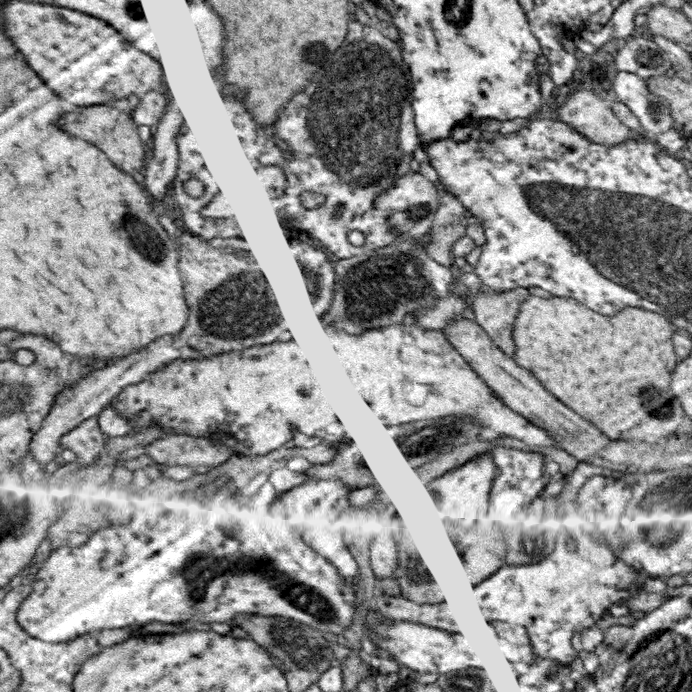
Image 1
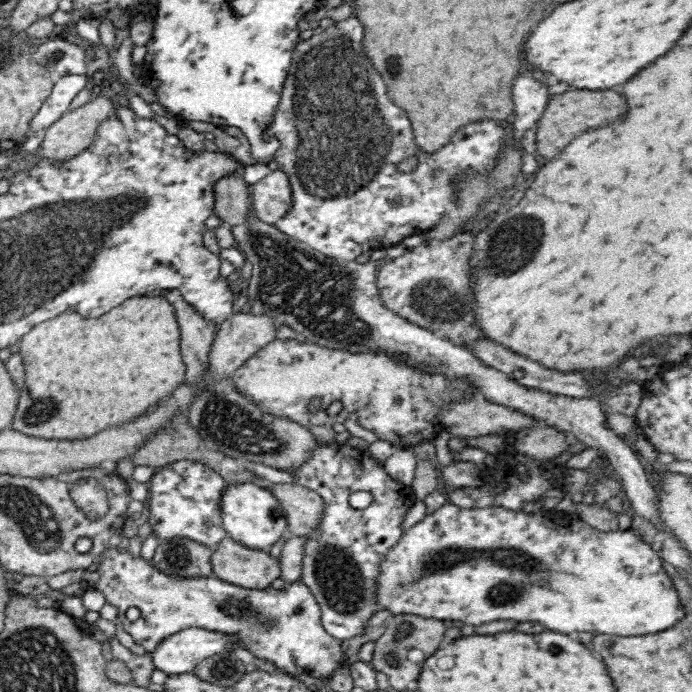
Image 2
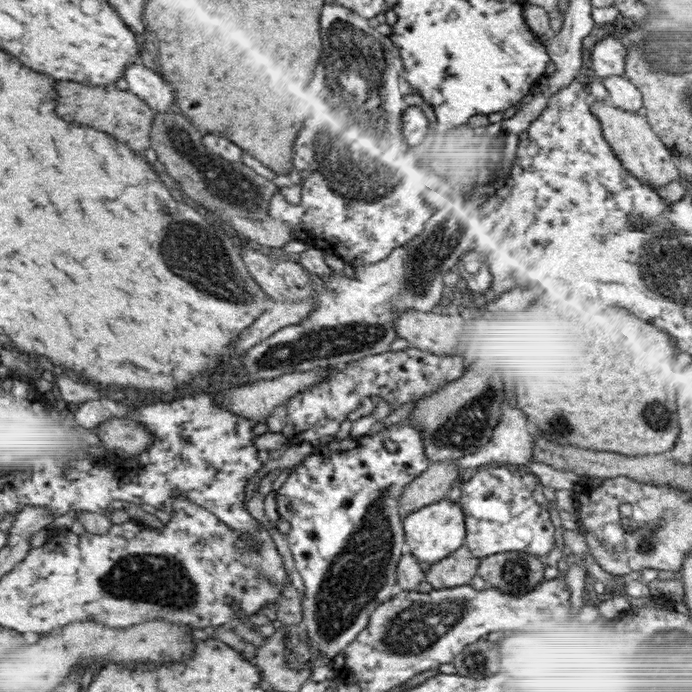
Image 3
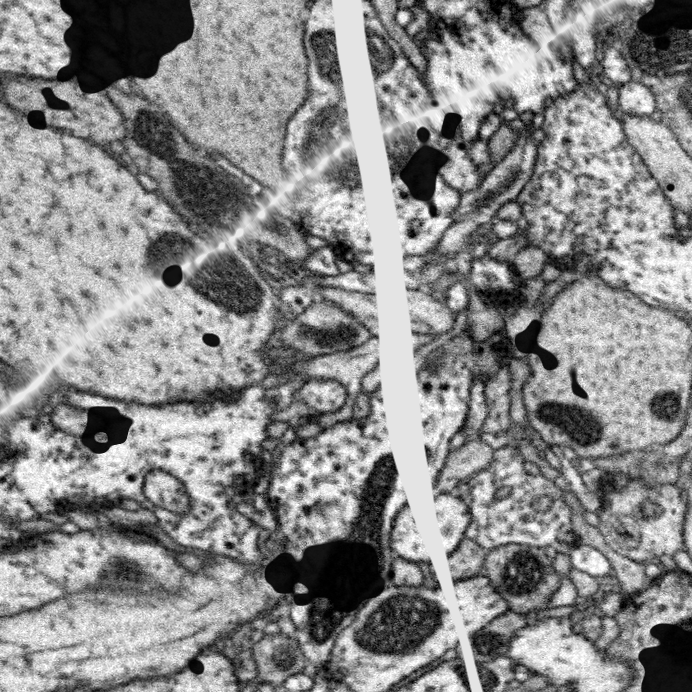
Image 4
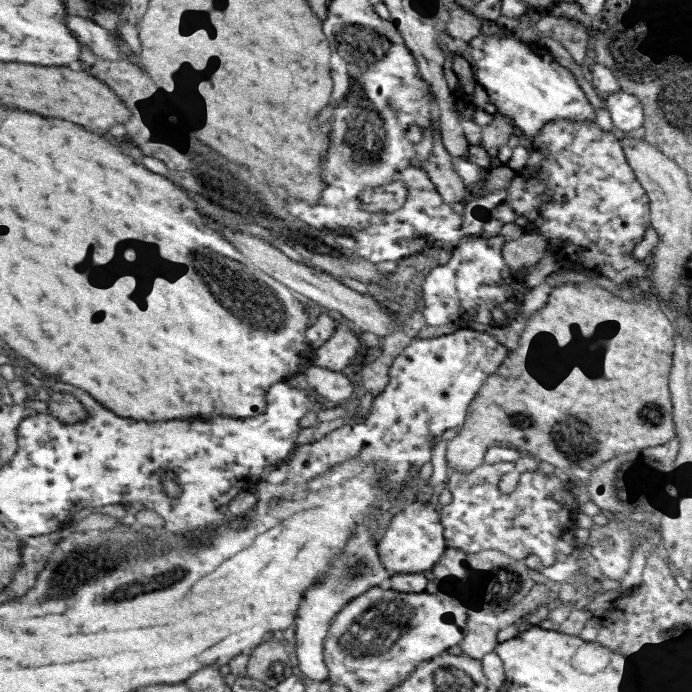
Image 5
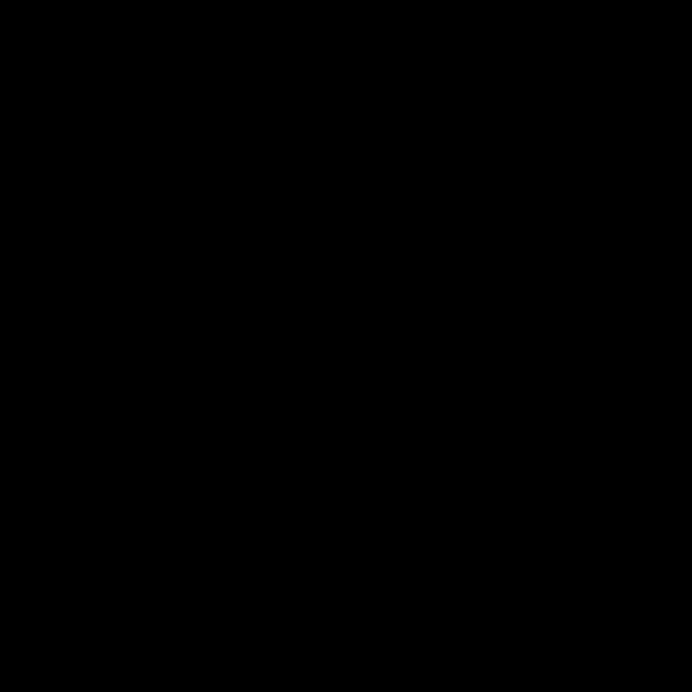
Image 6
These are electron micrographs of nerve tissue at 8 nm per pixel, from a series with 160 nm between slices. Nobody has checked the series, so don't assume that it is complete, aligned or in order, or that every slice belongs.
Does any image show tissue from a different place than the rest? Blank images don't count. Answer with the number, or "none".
none

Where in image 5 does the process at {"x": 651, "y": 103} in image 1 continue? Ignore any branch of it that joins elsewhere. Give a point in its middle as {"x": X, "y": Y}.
{"x": 626, "y": 112}

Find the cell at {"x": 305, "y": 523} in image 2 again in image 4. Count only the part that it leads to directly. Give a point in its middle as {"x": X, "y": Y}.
{"x": 475, "y": 456}

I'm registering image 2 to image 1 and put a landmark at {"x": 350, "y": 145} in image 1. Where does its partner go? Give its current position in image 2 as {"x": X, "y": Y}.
{"x": 349, "y": 152}

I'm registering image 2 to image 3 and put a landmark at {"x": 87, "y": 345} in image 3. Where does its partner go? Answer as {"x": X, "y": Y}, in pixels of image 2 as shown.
{"x": 609, "y": 341}

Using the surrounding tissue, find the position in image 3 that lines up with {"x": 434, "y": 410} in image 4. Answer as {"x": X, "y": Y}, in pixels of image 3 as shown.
{"x": 416, "y": 423}

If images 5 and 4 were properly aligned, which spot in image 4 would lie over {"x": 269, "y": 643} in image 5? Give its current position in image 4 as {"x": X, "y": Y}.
{"x": 267, "y": 640}

